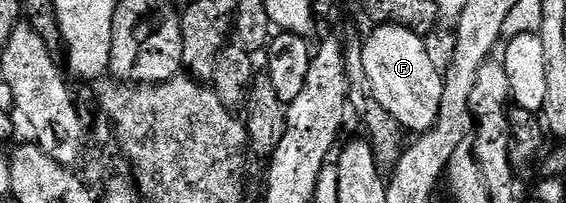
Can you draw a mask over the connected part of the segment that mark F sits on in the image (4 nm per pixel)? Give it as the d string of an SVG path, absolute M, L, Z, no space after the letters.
M385 23L374 28L371 36L363 39L363 56L365 69L369 73L369 82L377 92L377 101L385 105L385 109L398 121L404 132L422 133L428 131L437 121L437 113L441 109L441 93L444 76L435 68L431 55L427 52L424 36L413 33L409 29L399 27L396 23Z

